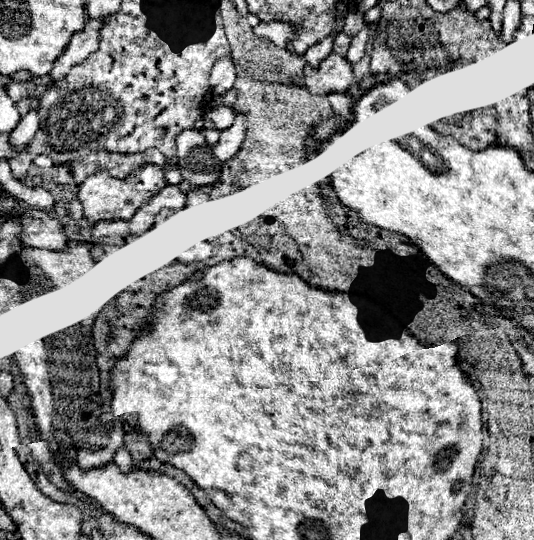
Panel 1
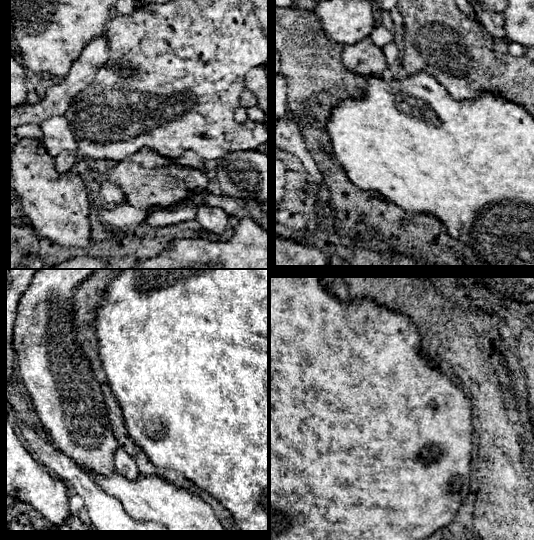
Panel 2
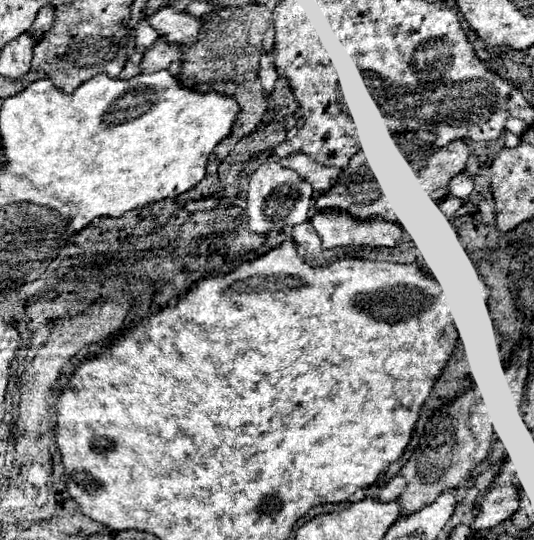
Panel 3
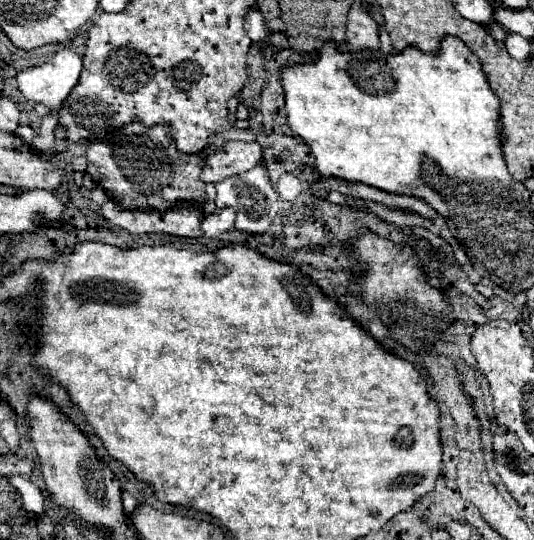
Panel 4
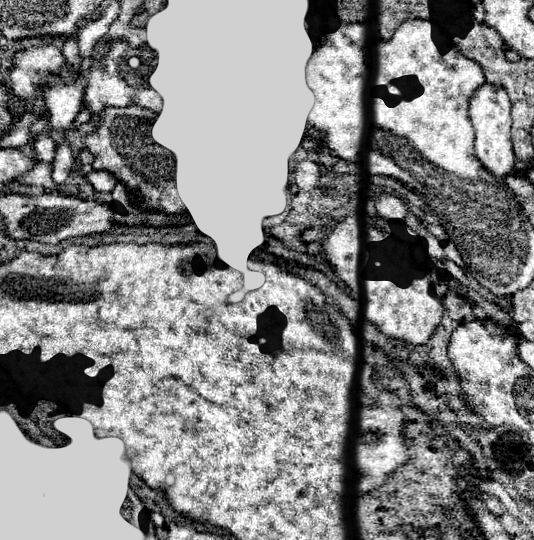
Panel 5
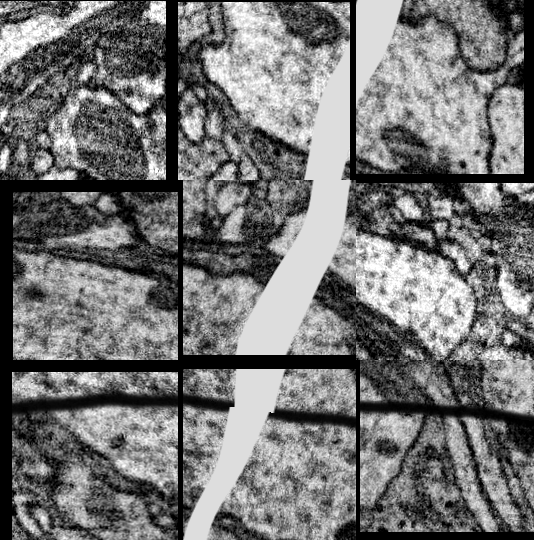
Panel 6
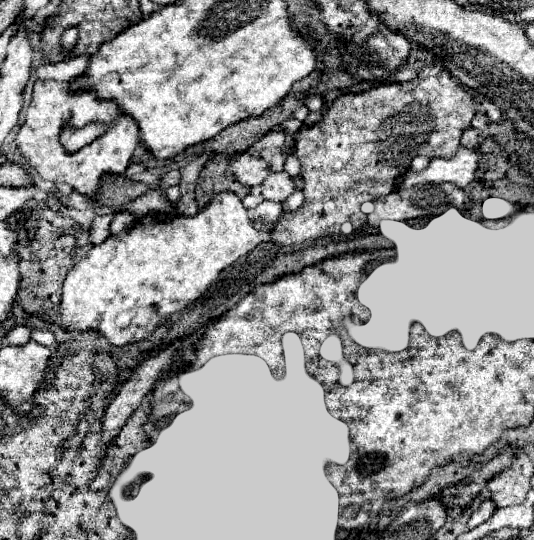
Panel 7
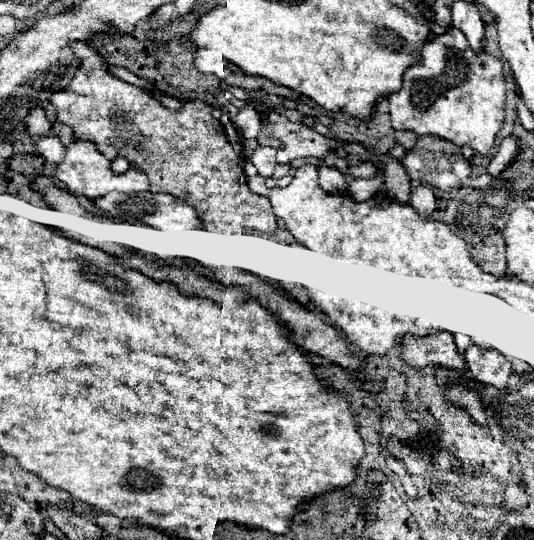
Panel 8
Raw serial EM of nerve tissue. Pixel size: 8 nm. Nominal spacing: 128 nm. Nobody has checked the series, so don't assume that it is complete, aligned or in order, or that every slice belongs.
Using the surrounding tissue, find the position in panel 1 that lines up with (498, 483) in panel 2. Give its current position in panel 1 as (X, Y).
(491, 490)

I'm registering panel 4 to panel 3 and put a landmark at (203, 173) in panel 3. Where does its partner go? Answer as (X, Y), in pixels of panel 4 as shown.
(319, 172)

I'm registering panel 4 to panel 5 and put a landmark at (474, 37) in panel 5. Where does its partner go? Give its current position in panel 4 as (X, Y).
(481, 42)

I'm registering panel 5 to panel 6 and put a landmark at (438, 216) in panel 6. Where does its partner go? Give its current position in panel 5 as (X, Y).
(406, 199)

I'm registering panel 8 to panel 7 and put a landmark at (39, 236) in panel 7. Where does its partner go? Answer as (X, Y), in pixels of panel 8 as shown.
(500, 215)

